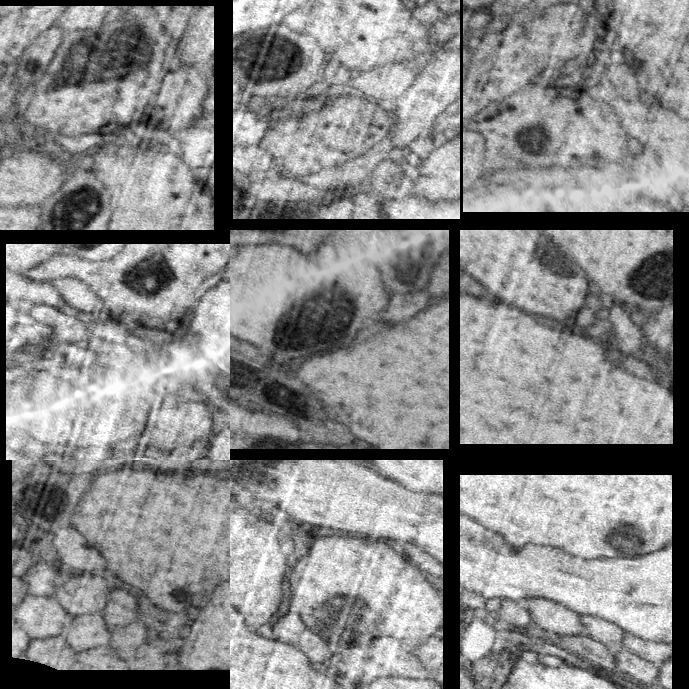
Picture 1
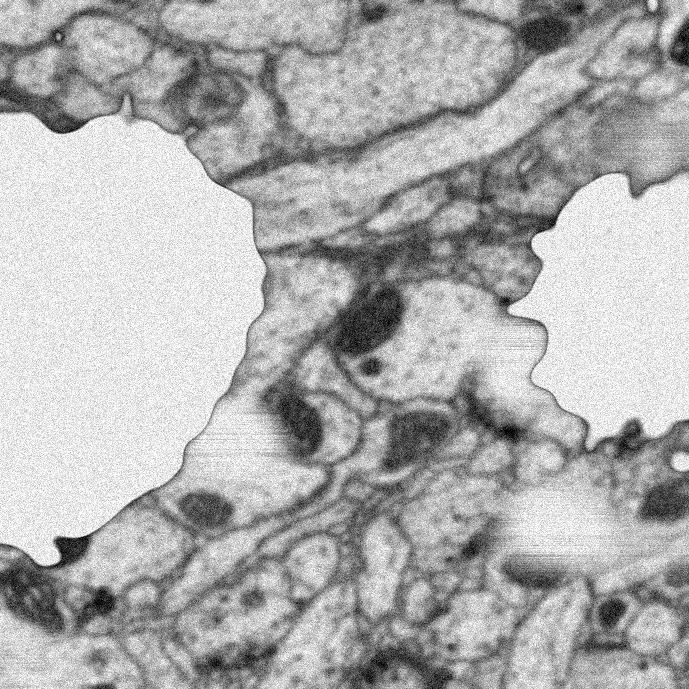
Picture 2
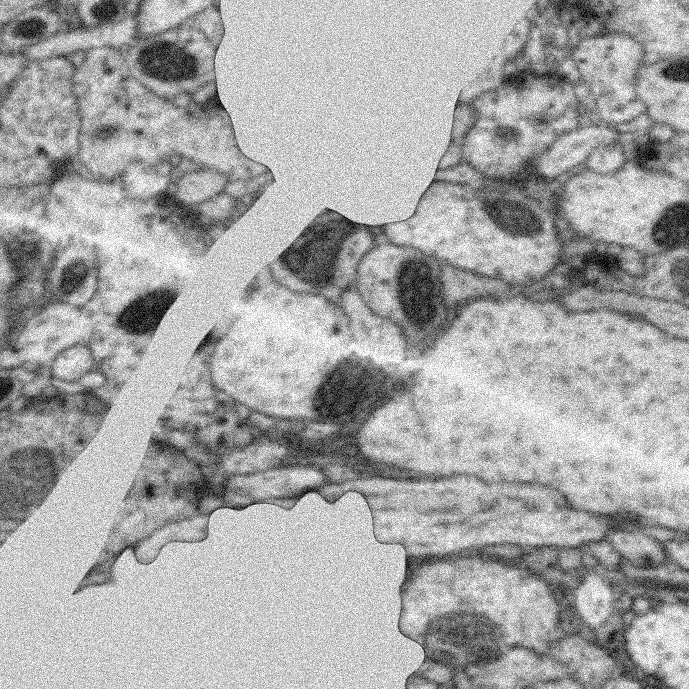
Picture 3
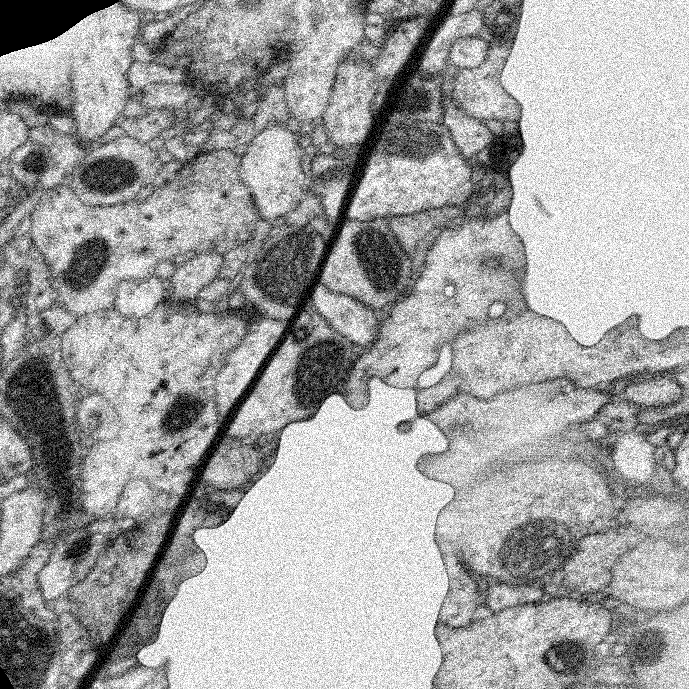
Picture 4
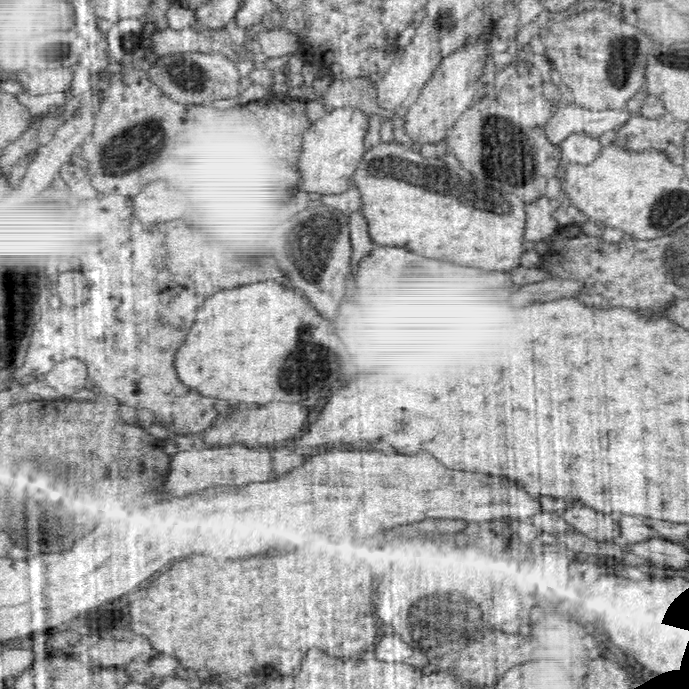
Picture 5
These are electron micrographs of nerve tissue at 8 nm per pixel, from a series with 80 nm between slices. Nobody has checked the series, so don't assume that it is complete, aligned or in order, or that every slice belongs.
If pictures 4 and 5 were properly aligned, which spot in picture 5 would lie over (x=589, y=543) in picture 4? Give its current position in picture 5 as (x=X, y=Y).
(x=492, y=636)

